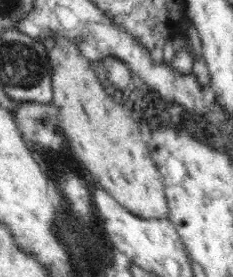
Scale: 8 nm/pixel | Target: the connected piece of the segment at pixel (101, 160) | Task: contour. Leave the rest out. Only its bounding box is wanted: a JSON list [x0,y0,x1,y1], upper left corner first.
[42,34,170,218]

